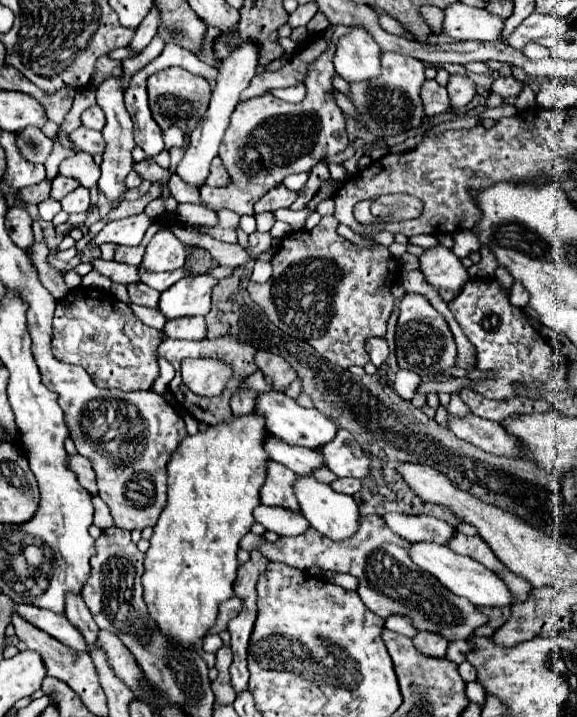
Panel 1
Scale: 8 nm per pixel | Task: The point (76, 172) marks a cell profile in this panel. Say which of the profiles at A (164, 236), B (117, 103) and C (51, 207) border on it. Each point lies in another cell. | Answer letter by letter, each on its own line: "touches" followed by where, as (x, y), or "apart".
A: apart
B: touches (99, 176)
C: apart

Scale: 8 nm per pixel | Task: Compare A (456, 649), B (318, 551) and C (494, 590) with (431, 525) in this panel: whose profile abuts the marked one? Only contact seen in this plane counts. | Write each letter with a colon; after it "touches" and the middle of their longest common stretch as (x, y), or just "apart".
A: apart
B: touches (393, 531)
C: touches (428, 541)

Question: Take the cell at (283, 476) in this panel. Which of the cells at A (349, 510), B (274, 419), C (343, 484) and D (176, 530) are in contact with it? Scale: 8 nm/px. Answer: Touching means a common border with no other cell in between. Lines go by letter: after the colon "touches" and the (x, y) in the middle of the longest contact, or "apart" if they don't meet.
A: touches (295, 494)
B: apart
C: apart
D: touches (265, 481)

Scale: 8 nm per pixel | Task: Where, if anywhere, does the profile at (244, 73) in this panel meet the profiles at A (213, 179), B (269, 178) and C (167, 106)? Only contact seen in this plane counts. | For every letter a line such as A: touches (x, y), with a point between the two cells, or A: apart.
A: touches (209, 169)
B: touches (225, 128)
C: touches (205, 111)

